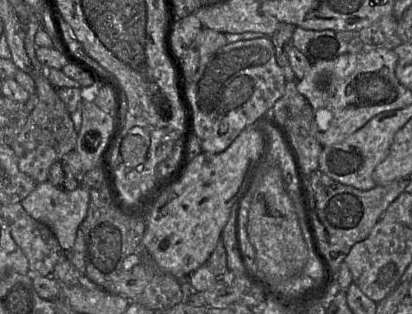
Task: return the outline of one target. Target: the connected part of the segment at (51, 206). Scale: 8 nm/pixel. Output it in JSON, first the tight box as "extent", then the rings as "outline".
{"extent":[20,181,89,251],"outline":[[[49,181],[38,183],[35,189],[20,204],[35,220],[48,226],[64,251],[70,250],[76,238],[77,230],[87,215],[89,190],[78,186],[72,191],[63,191]]]}

